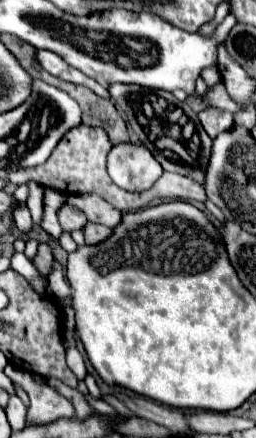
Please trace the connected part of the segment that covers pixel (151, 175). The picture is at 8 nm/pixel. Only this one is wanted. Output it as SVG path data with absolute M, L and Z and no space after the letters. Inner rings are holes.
M119 143L111 149L107 171L125 191L145 191L163 173L163 167L141 143Z

